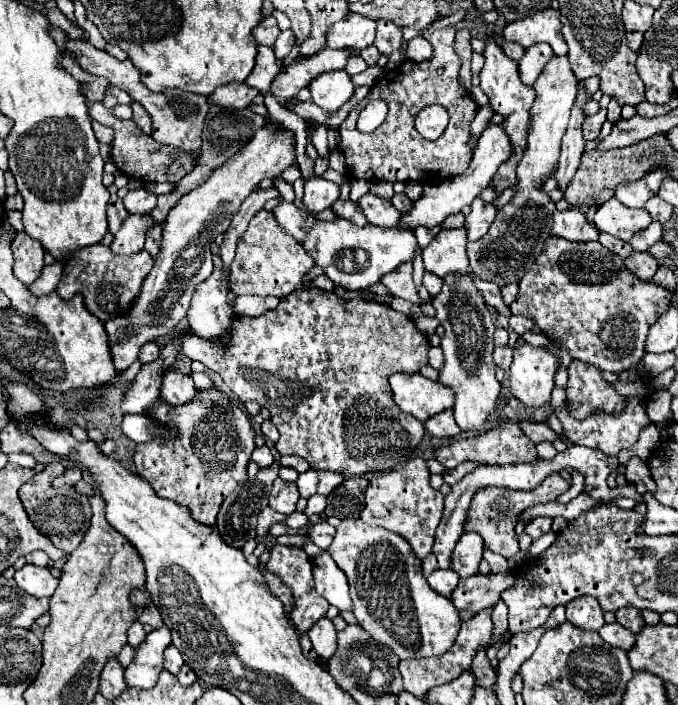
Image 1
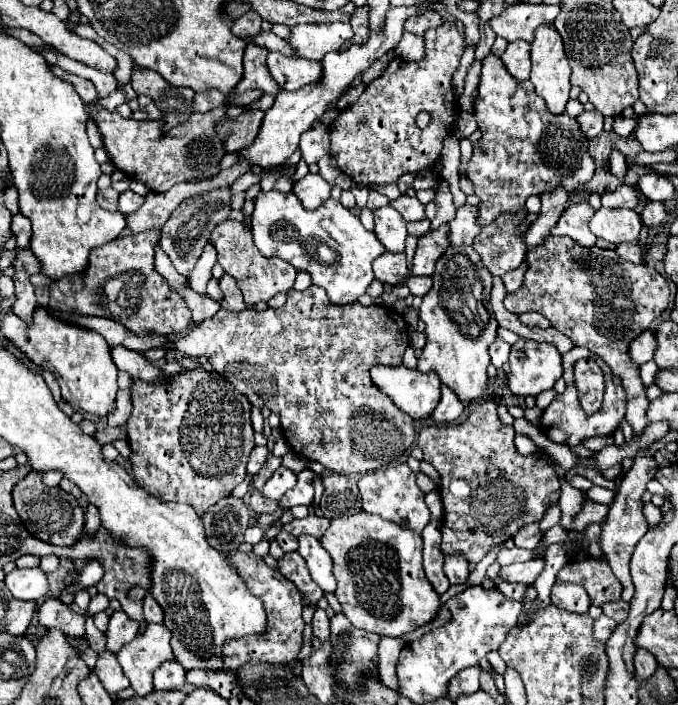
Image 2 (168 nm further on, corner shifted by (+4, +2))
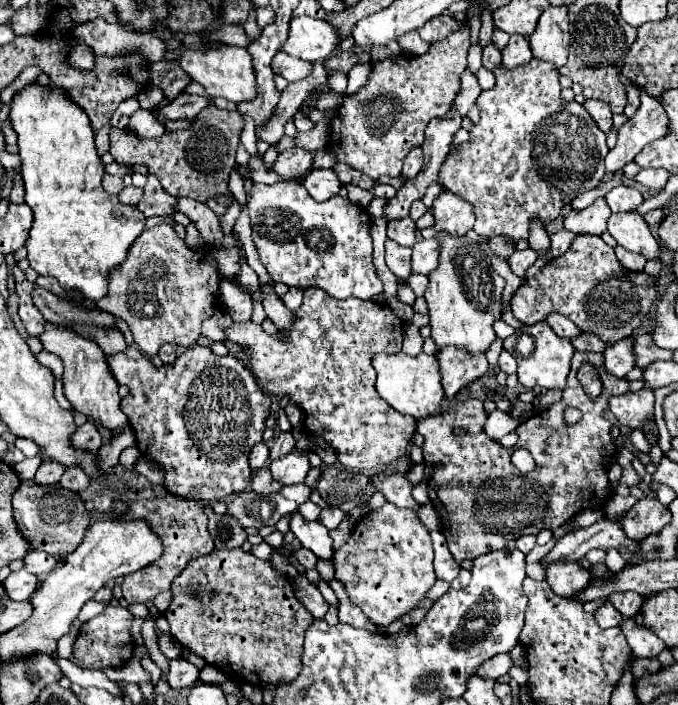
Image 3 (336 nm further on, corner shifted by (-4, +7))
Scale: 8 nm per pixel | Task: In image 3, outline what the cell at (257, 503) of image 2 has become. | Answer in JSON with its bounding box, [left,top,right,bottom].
[252,466,282,496]

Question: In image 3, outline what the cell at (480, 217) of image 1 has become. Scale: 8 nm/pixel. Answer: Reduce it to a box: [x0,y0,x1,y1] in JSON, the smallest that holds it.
[432,190,474,236]

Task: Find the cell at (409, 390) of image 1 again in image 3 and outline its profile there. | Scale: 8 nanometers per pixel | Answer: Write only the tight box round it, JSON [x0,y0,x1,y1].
[372,352,444,420]

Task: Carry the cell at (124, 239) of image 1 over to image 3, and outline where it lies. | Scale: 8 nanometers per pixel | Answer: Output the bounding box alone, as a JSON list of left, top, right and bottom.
[136,176,176,216]

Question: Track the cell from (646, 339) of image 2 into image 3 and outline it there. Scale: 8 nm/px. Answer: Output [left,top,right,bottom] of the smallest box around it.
[604,338,634,378]

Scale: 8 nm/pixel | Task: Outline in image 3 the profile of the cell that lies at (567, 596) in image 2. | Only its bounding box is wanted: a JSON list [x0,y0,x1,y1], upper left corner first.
[546,562,592,598]

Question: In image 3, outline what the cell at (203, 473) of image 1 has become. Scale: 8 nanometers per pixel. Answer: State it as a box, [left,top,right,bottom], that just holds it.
[106,346,272,502]

